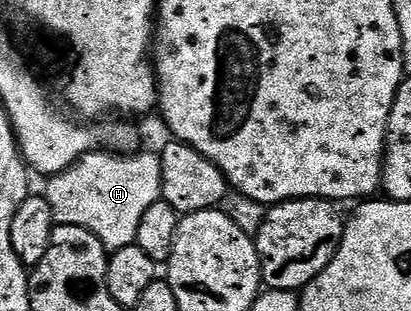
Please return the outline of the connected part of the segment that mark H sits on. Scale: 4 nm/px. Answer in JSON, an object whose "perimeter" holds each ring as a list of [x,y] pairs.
{"perimeter":[[[96,151],[87,153],[84,157],[78,157],[65,171],[54,174],[45,190],[45,196],[49,207],[53,211],[53,219],[56,225],[68,225],[69,227],[81,227],[97,239],[108,249],[117,249],[134,245],[137,239],[137,226],[153,203],[162,198],[162,159],[158,152],[143,153],[136,151],[126,155],[114,151]]]}

